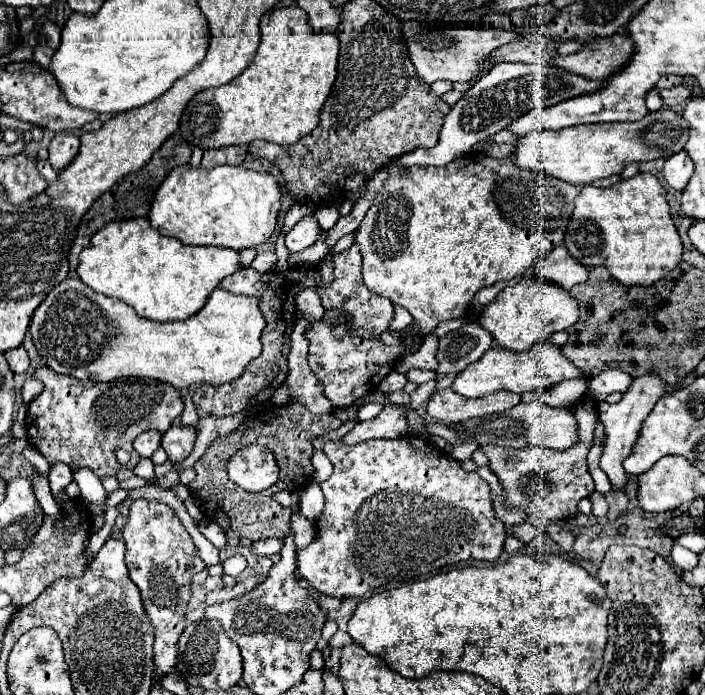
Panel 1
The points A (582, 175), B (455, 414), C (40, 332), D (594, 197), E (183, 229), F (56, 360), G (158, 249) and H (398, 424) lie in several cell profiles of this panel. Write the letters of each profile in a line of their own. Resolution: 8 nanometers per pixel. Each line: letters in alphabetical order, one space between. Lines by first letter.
A
B
C F
D
E
G
H

